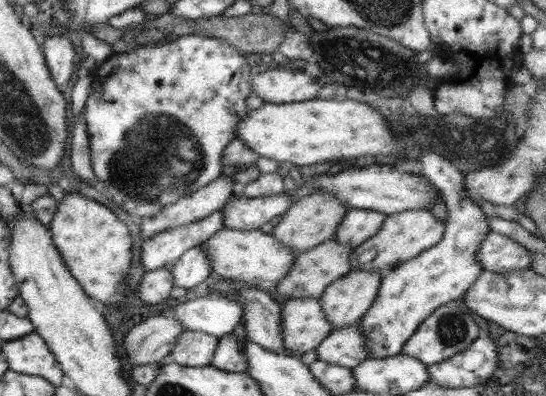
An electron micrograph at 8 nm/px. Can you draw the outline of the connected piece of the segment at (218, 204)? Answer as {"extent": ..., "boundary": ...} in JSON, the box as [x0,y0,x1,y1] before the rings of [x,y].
{"extent":[140,170,235,239],"boundary":[[[226,170],[218,179],[192,195],[179,199],[177,203],[171,203],[157,216],[143,218],[140,224],[143,239],[169,231],[173,227],[194,223],[197,219],[208,217],[213,211],[221,210],[234,197],[235,184],[231,173]]]}

